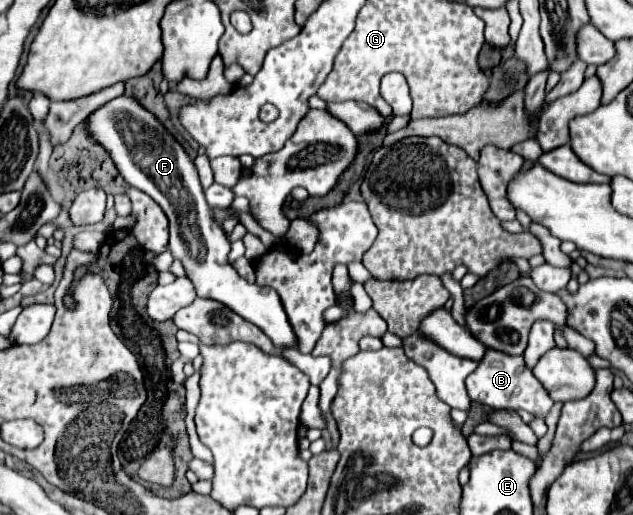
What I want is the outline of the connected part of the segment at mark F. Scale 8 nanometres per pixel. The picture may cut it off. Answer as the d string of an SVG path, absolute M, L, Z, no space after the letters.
M118 96L96 110L90 116L90 132L110 152L124 180L146 192L166 212L170 220L170 252L174 258L182 260L198 296L226 304L244 320L256 324L276 348L298 348L294 328L282 308L278 292L268 286L246 282L228 262L230 240L222 226L212 218L192 158L188 158L174 136L130 96Z

